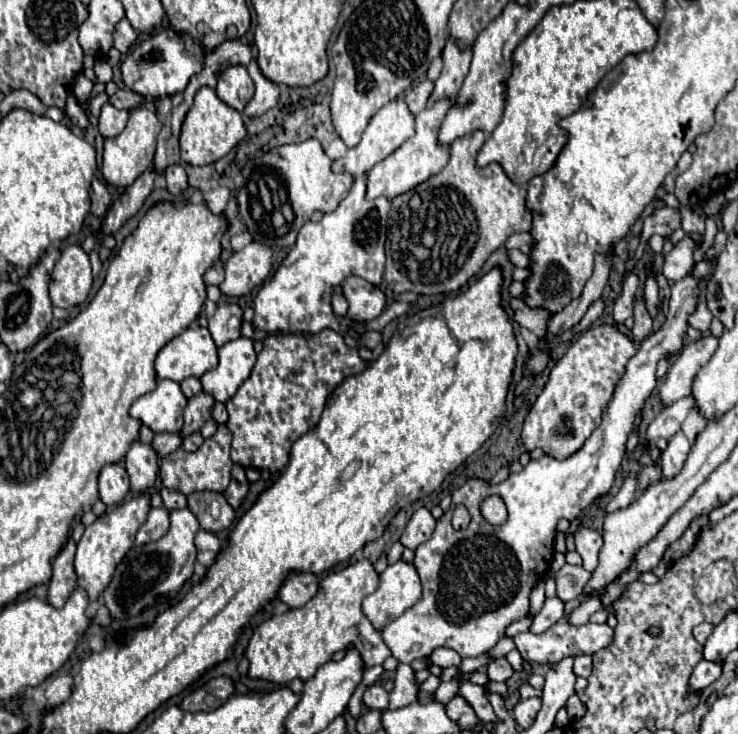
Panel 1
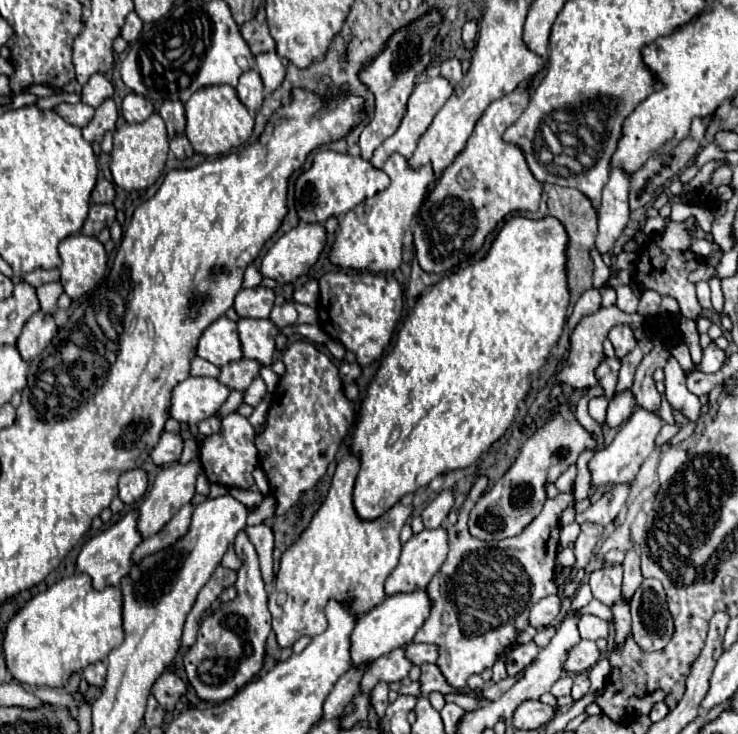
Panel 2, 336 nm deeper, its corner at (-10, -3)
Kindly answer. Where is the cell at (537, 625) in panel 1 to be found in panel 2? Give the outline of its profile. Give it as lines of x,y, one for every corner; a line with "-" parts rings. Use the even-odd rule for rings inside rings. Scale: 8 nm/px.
534,642
526,644
524,648
522,648
522,646
520,646
520,648
514,648
514,650
506,656
506,660
504,660
508,676
516,676
518,672
522,672
522,670
536,658
536,654
538,654
538,646
536,646

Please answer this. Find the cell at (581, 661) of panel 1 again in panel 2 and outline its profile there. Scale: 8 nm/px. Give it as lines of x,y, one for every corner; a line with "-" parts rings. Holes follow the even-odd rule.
580,672
574,676
574,688
572,688
572,698
578,700
584,694
588,694
590,690
590,680
588,680
588,672

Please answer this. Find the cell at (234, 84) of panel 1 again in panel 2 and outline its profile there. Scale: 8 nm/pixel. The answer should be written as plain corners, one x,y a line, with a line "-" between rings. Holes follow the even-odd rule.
256,70
244,72
240,76
236,92
238,92
238,98
242,100
242,104
248,110
256,112
262,106
262,100
264,100
264,88
262,88
262,82
260,82
260,74

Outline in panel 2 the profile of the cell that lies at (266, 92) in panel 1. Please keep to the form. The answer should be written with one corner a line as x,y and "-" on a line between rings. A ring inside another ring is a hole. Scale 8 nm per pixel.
272,50
272,52
264,52
264,54
258,54
256,56
256,64
258,64
258,72
262,76
262,82
264,82
264,88
268,92
274,92
284,76
286,76
286,68
280,60
280,56

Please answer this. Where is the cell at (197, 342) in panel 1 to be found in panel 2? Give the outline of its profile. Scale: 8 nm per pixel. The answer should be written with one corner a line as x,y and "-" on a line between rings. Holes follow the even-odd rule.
220,316
214,324
210,324
200,338
198,356
220,368
228,362
240,360
242,350
240,336
236,334
236,322
232,322
228,316

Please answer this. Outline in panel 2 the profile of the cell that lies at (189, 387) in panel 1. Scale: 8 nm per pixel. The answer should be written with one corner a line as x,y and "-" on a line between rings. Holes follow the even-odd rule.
204,358
192,360
192,376
212,376
212,378
216,378
218,374
220,374
220,368
210,364
208,360
204,360

